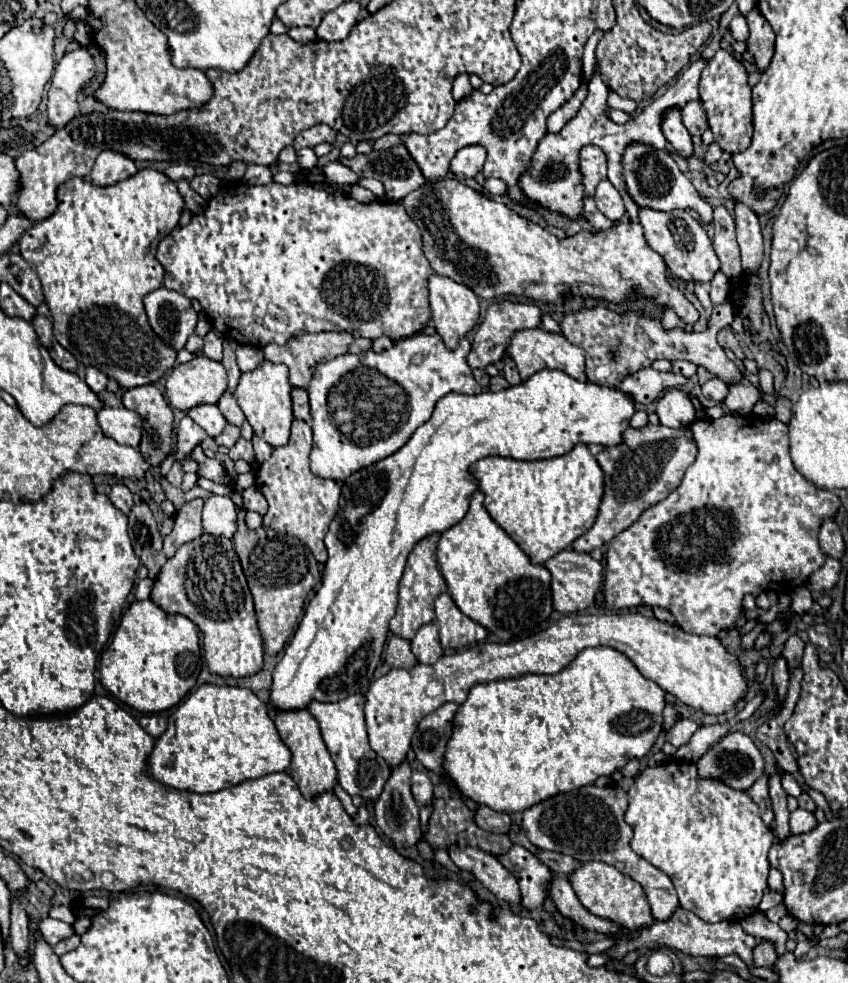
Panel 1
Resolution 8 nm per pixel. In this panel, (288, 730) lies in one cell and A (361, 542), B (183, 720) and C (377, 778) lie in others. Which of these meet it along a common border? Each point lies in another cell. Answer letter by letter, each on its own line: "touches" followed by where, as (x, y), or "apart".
A: touches (285, 709)
B: touches (279, 735)
C: touches (324, 742)

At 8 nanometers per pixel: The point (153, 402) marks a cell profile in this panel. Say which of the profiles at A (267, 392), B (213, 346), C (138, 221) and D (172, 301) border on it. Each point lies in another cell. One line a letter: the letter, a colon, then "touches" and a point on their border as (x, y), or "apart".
A: apart
B: apart
C: touches (138, 385)
D: apart

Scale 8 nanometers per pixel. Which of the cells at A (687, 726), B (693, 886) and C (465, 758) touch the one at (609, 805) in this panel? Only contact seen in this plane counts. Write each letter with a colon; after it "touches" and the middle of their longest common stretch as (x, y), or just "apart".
A: apart
B: touches (644, 857)
C: touches (556, 794)

